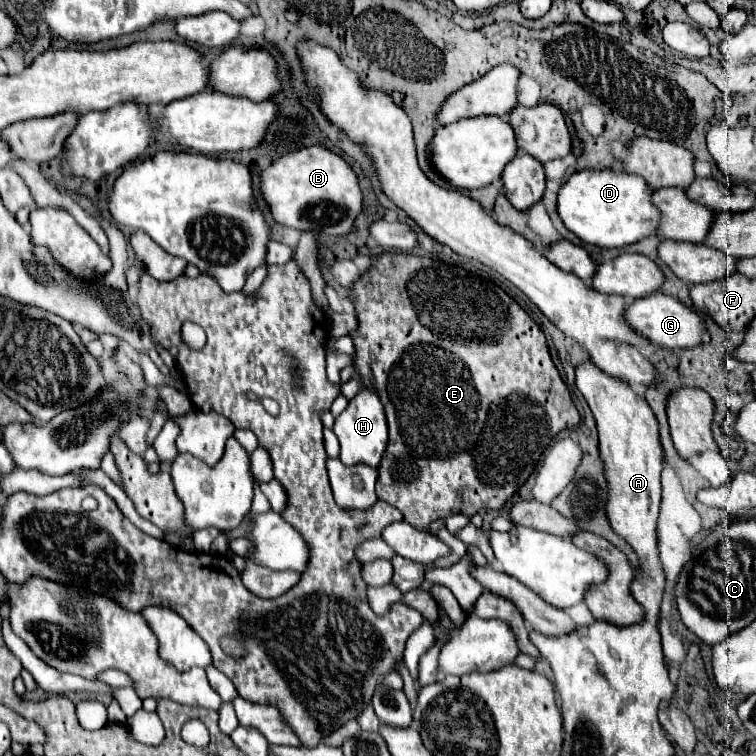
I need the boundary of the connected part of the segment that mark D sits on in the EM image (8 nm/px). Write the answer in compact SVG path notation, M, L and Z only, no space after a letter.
M617 168L579 170L563 184L557 198L559 216L565 226L583 242L601 248L623 248L657 234L657 210L649 202L653 190L641 176L625 174Z

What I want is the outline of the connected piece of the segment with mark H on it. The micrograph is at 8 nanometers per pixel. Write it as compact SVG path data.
M373 386L363 388L353 400L349 400L349 406L335 418L333 432L339 438L341 444L341 460L351 466L351 464L367 464L377 468L381 462L381 456L387 448L387 424L385 424L385 410L381 406L379 394Z

